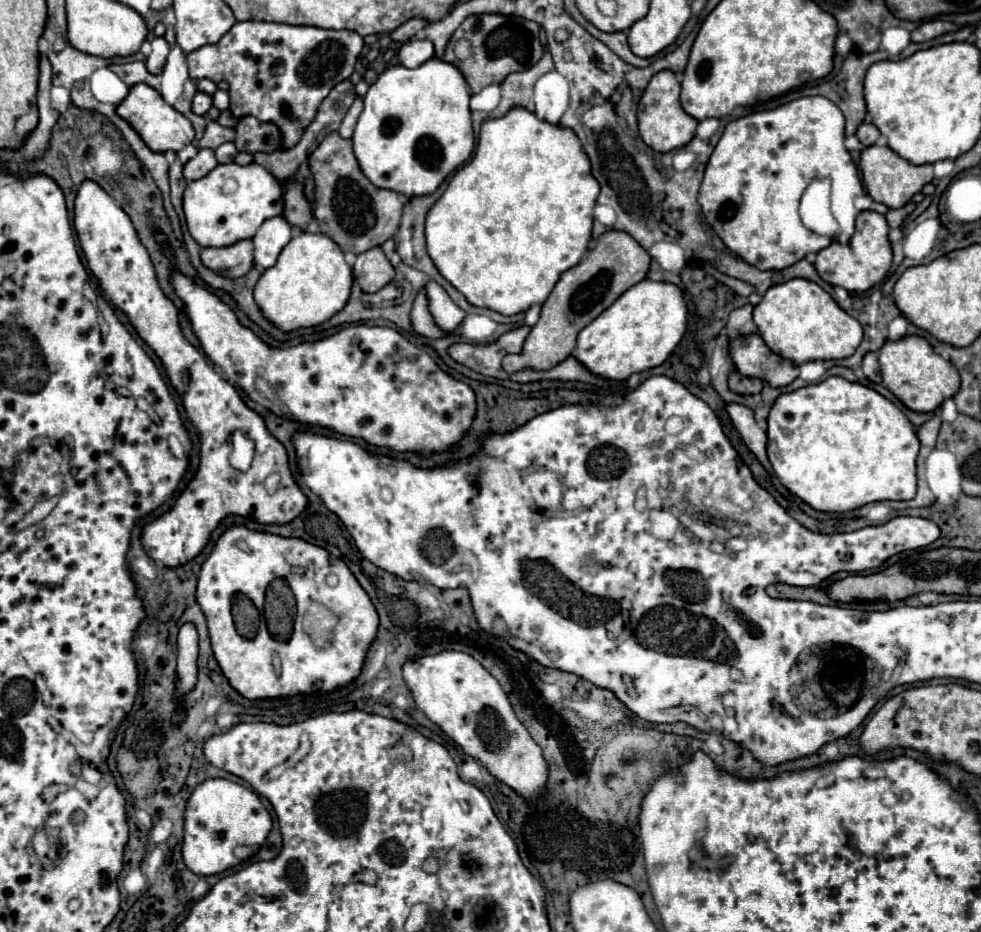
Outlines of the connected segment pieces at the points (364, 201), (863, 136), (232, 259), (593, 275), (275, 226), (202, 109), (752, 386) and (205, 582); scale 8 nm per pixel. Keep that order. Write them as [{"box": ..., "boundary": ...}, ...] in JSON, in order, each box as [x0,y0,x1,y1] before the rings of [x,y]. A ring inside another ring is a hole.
[{"box":[310,133,402,253],"boundary":[[[330,133],[324,143],[310,155],[310,171],[316,181],[314,215],[320,231],[332,237],[342,251],[362,253],[392,239],[400,227],[402,197],[388,189],[374,187],[360,171],[352,153],[352,141],[342,139],[338,133]]]},{"box":[856,123,880,147],"boundary":[[[862,123],[862,125],[858,127],[858,131],[856,131],[856,137],[860,139],[860,143],[862,143],[864,147],[870,147],[870,145],[874,145],[876,139],[880,137],[880,131],[878,131],[872,123]]]},{"box":[202,239,252,279],"boundary":[[[244,239],[220,249],[206,247],[202,249],[202,263],[228,279],[244,277],[252,269],[252,241]]]},{"box":[502,231,650,373],"boundary":[[[606,231],[596,239],[596,247],[572,269],[564,271],[556,287],[542,305],[538,323],[530,329],[526,343],[518,355],[506,355],[502,367],[508,373],[534,369],[546,371],[566,359],[576,347],[576,335],[604,309],[608,309],[624,291],[642,281],[650,267],[650,255],[624,231]]]},{"box":[252,217,292,269],"boundary":[[[270,217],[252,237],[254,241],[254,263],[258,269],[268,269],[276,263],[280,251],[288,245],[292,229],[282,217]]]},{"box":[192,93,212,115],"boundary":[[[196,93],[194,95],[194,101],[192,101],[192,111],[196,115],[206,115],[206,111],[212,107],[212,97],[206,95],[206,93]]]},{"box":[728,371,764,395],"boundary":[[[732,371],[730,379],[728,379],[728,387],[730,387],[730,391],[734,391],[738,395],[758,395],[762,391],[764,383],[760,379],[748,379],[748,377],[742,377],[736,371]]]},{"box":[196,525,380,701],"boundary":[[[242,525],[228,529],[216,541],[214,551],[202,565],[196,597],[206,615],[212,651],[222,675],[234,691],[250,701],[312,695],[318,691],[330,693],[348,685],[360,675],[380,625],[370,597],[342,559],[334,559],[326,549],[302,539],[284,539],[270,533],[250,531]],[[264,591],[266,625],[270,635],[278,641],[242,639],[240,635],[252,638],[258,630],[258,609],[262,611]],[[234,624],[240,635],[234,633]],[[292,625],[294,639],[290,639]]]}]

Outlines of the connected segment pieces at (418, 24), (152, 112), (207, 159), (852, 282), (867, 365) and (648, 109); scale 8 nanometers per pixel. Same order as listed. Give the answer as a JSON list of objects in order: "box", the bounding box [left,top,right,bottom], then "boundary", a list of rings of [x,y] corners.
[{"box":[390,19,428,41],"boundary":[[[410,19],[410,21],[406,21],[404,25],[400,25],[396,31],[392,31],[390,33],[390,37],[394,39],[394,41],[408,41],[408,39],[412,39],[418,31],[422,31],[422,29],[426,29],[426,25],[428,25],[428,21],[424,21],[424,19]]]},{"box":[116,83,194,153],"boundary":[[[138,83],[130,89],[128,97],[116,107],[116,113],[130,123],[130,127],[142,137],[142,141],[150,147],[150,151],[158,151],[158,153],[164,153],[164,151],[174,151],[178,153],[180,149],[184,149],[186,145],[192,143],[194,139],[194,129],[190,125],[190,121],[186,117],[182,117],[174,107],[170,107],[156,89],[144,85],[144,83]]]},{"box":[184,149,218,183],"boundary":[[[200,149],[198,155],[184,165],[184,179],[186,179],[188,183],[190,183],[190,181],[196,181],[196,179],[202,179],[202,177],[206,177],[216,165],[218,165],[218,161],[216,161],[216,157],[214,157],[214,151],[212,151],[212,149]]]},{"box":[814,211,892,293],"boundary":[[[862,211],[858,215],[856,233],[852,237],[852,247],[834,241],[834,243],[830,243],[830,247],[826,247],[818,253],[816,263],[814,263],[818,275],[826,283],[844,287],[846,291],[854,291],[854,293],[862,293],[862,291],[870,289],[872,285],[880,283],[886,277],[890,265],[892,265],[892,249],[890,249],[890,241],[888,241],[888,223],[886,223],[884,215],[880,215],[876,211]]]},{"box":[862,353,882,383],"boundary":[[[868,353],[862,361],[862,373],[872,381],[872,383],[882,383],[880,379],[880,369],[878,369],[878,353]]]},{"box":[638,71,698,153],"boundary":[[[660,71],[656,73],[648,87],[644,89],[644,95],[638,103],[638,133],[642,135],[642,141],[654,149],[656,153],[668,153],[672,149],[680,149],[688,145],[688,141],[694,137],[698,121],[684,113],[680,105],[680,83],[672,71]]]}]

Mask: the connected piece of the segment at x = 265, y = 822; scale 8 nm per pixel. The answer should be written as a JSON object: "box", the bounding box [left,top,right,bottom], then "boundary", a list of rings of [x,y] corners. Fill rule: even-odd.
{"box":[182,779,272,875],"boundary":[[[206,779],[192,791],[186,805],[182,859],[196,875],[224,873],[240,863],[234,855],[238,845],[262,845],[270,829],[272,817],[252,789],[228,779]]]}

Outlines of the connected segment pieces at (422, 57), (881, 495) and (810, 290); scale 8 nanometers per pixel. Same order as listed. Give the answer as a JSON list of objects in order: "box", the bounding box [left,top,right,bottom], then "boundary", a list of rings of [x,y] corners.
[{"box":[398,39,434,67],"boundary":[[[412,39],[398,51],[398,59],[404,67],[420,67],[434,57],[434,45],[428,39]]]},{"box":[768,377,920,513],"boundary":[[[828,377],[816,385],[806,385],[798,391],[792,393],[782,393],[768,415],[768,459],[774,467],[776,477],[780,479],[780,483],[796,497],[800,497],[804,503],[808,503],[812,509],[816,511],[826,511],[826,513],[846,513],[852,509],[858,509],[862,505],[874,503],[874,501],[908,501],[914,499],[916,495],[916,457],[920,451],[920,441],[916,437],[916,431],[912,427],[912,423],[908,421],[908,417],[886,397],[882,397],[880,393],[876,393],[874,389],[868,389],[860,383],[850,383],[842,377]]]},{"box":[754,279,862,365],"boundary":[[[792,279],[770,287],[754,307],[754,323],[770,351],[790,359],[794,365],[818,359],[846,359],[854,355],[862,341],[862,327],[858,327],[858,321],[842,311],[822,287],[806,279]]]}]

